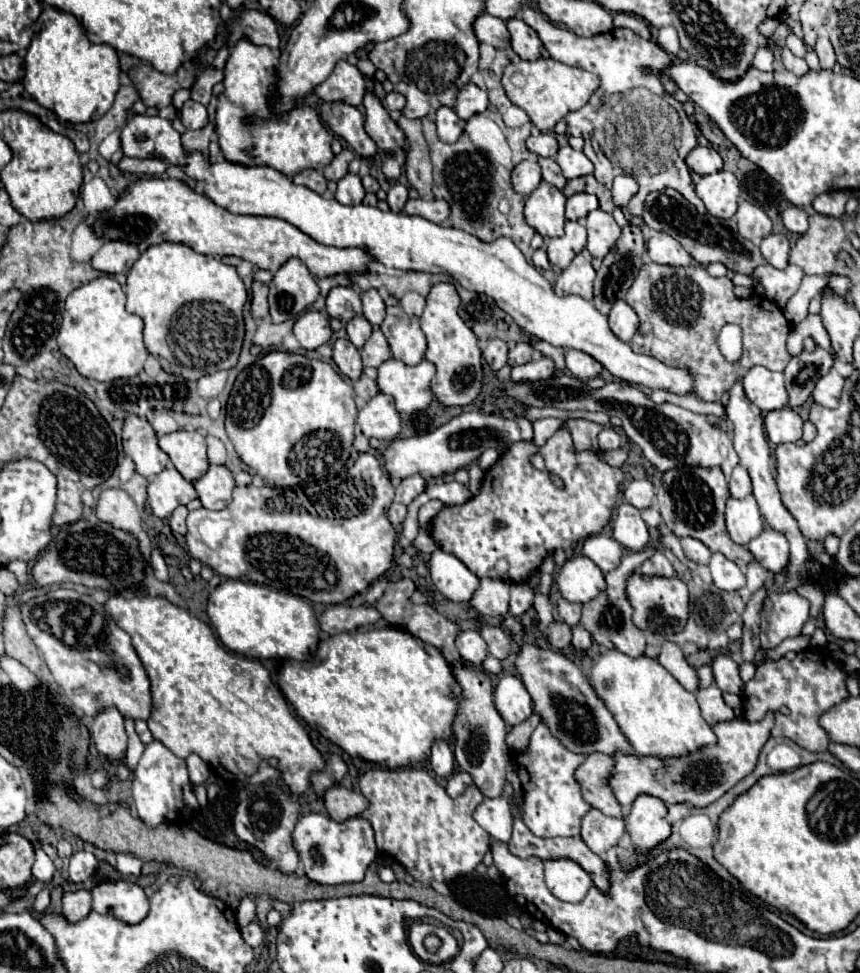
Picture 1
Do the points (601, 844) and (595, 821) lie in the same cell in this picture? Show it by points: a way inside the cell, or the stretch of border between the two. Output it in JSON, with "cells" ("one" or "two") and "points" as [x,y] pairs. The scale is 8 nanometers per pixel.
{"cells":"one","points":[[595,833]]}

